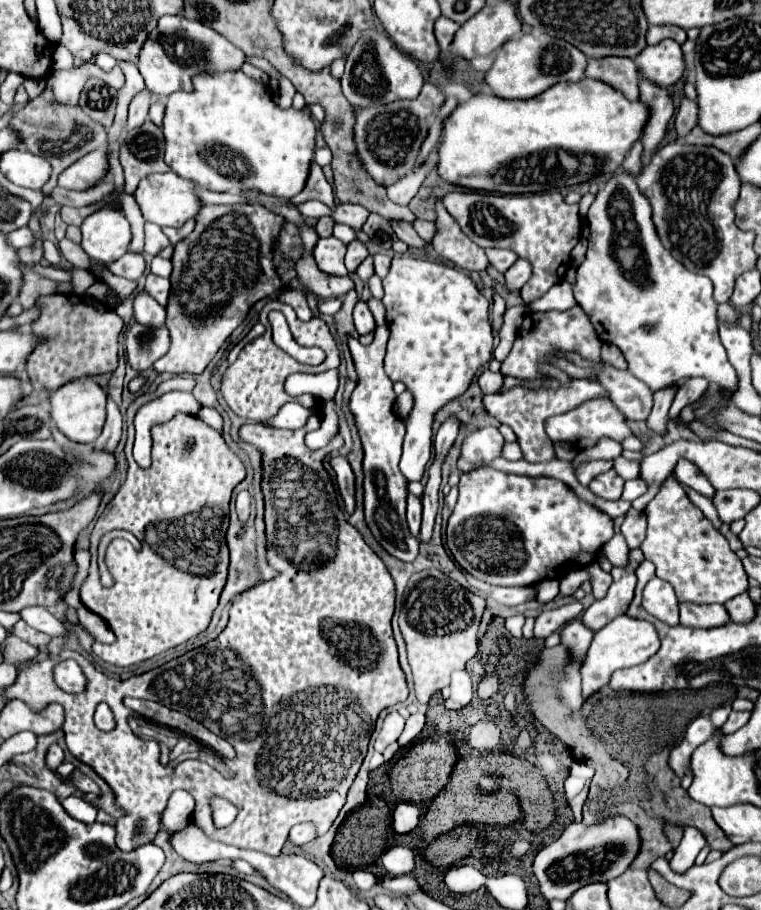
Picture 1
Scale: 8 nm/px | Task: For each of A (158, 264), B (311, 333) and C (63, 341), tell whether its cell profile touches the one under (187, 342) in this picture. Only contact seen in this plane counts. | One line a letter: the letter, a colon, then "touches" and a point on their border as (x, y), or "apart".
A: touches (171, 269)
B: touches (294, 310)
C: apart

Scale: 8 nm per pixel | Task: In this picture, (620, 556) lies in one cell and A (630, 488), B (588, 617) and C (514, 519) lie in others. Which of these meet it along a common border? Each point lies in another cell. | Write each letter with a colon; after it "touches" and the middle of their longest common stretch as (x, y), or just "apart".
A: apart
B: touches (627, 563)
C: touches (608, 541)

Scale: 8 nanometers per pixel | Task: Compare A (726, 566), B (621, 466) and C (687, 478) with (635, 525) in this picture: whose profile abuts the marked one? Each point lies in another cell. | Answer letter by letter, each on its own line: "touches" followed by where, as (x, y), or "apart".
A: touches (645, 527)
B: apart
C: apart

